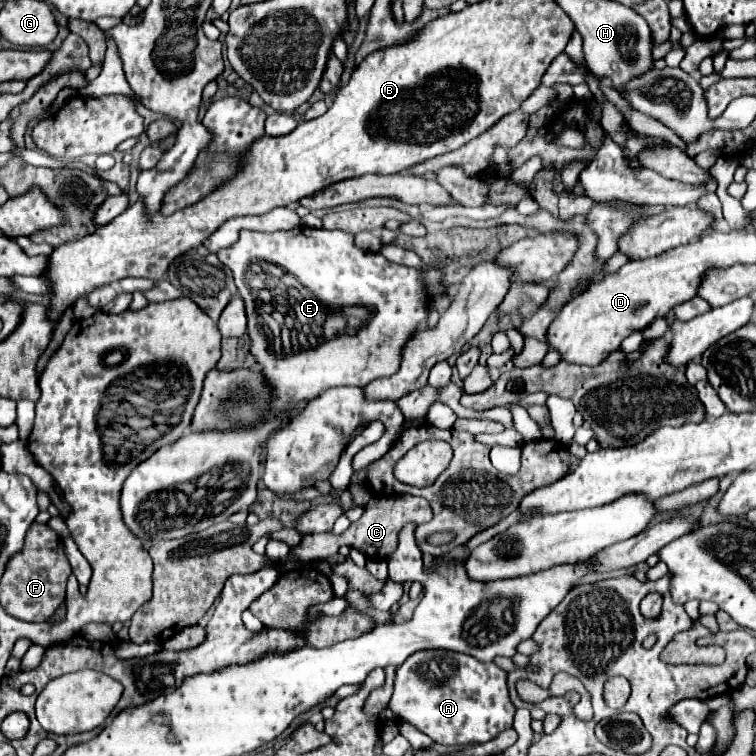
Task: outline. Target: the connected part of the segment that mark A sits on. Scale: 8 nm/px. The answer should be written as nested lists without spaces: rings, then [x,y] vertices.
[[[422,651],[404,661],[402,667],[396,671],[396,685],[394,695],[388,707],[396,713],[396,719],[410,721],[422,733],[426,733],[434,743],[444,747],[466,747],[476,743],[486,743],[494,739],[498,733],[512,727],[514,719],[514,705],[508,697],[506,687],[506,673],[496,667],[494,663],[482,663],[470,655],[454,653],[454,651]]]

